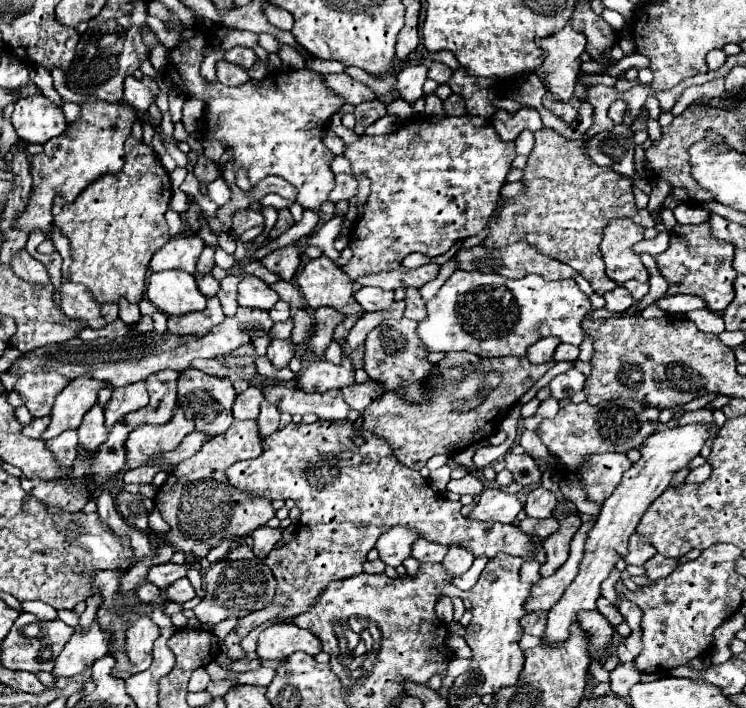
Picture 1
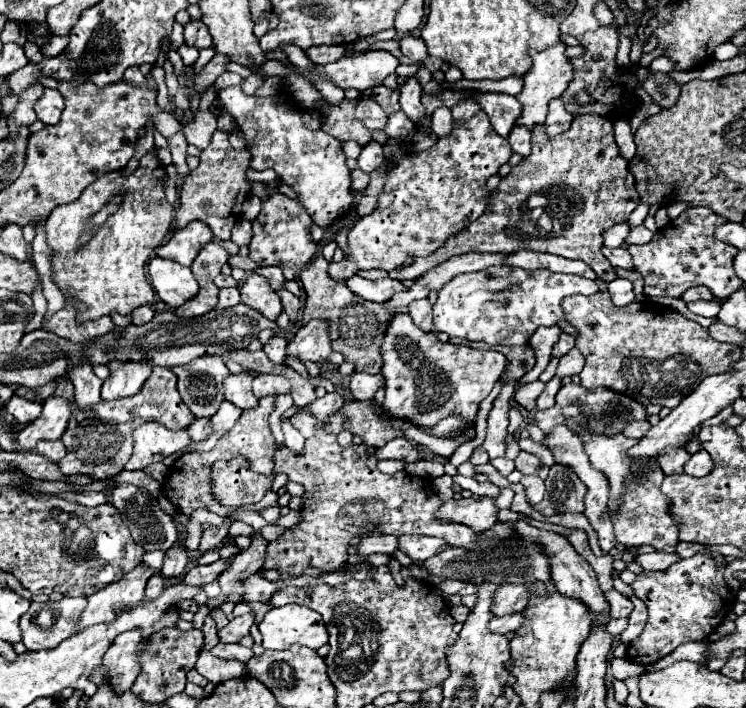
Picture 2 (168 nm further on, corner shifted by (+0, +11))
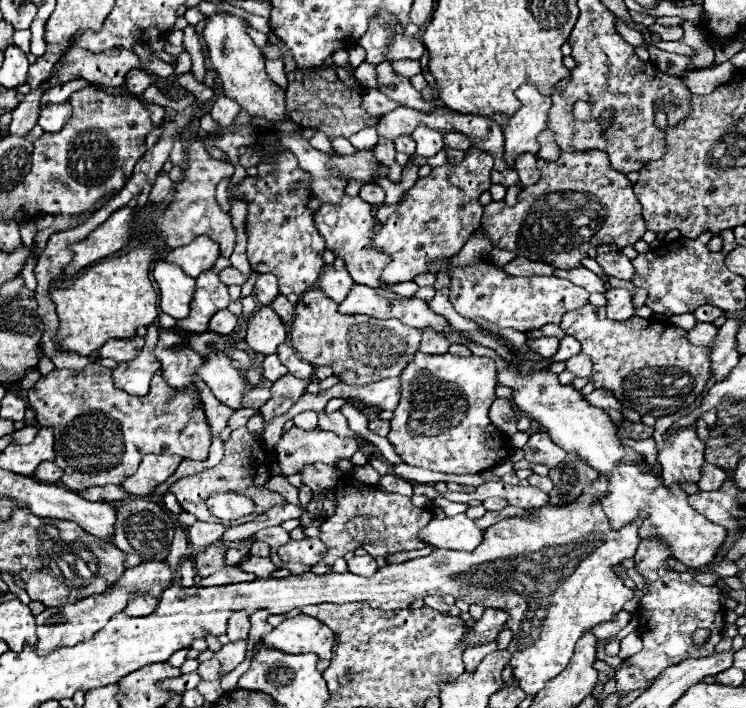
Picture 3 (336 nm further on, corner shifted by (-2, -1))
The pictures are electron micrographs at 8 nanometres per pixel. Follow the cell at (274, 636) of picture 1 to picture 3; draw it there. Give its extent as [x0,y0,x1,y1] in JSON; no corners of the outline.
[263,614,335,660]

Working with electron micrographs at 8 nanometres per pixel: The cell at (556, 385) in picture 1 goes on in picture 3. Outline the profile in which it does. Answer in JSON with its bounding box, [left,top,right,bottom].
[567,352,593,378]

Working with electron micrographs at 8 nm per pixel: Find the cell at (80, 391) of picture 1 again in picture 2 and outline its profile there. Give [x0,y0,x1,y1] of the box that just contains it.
[19,396,71,450]

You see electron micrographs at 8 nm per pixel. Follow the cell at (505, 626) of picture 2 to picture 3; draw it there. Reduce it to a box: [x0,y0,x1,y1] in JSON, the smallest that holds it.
[463,642,497,672]

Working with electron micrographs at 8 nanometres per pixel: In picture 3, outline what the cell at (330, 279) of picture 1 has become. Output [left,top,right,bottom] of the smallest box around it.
[291,288,421,386]

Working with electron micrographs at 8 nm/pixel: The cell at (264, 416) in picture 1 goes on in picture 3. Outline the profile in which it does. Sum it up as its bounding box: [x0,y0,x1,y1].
[293,411,319,430]

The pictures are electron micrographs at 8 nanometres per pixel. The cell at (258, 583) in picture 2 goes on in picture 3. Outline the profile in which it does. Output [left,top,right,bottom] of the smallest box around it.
[246,610,273,658]

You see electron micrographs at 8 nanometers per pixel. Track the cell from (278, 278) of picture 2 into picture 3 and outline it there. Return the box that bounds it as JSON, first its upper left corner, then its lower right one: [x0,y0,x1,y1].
[253,274,279,306]

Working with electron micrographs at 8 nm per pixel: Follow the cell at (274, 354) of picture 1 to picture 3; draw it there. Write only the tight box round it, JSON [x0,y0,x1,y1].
[263,354,287,382]

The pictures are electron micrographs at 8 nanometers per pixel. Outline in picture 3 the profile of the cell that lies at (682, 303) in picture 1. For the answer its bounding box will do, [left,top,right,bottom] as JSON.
[693,306,725,322]

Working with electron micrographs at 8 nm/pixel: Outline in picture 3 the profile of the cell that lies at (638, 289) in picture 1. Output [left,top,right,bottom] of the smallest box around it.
[609,278,647,308]

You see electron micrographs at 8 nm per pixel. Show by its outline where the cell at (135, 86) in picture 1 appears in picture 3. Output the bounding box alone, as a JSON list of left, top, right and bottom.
[125,70,153,96]

